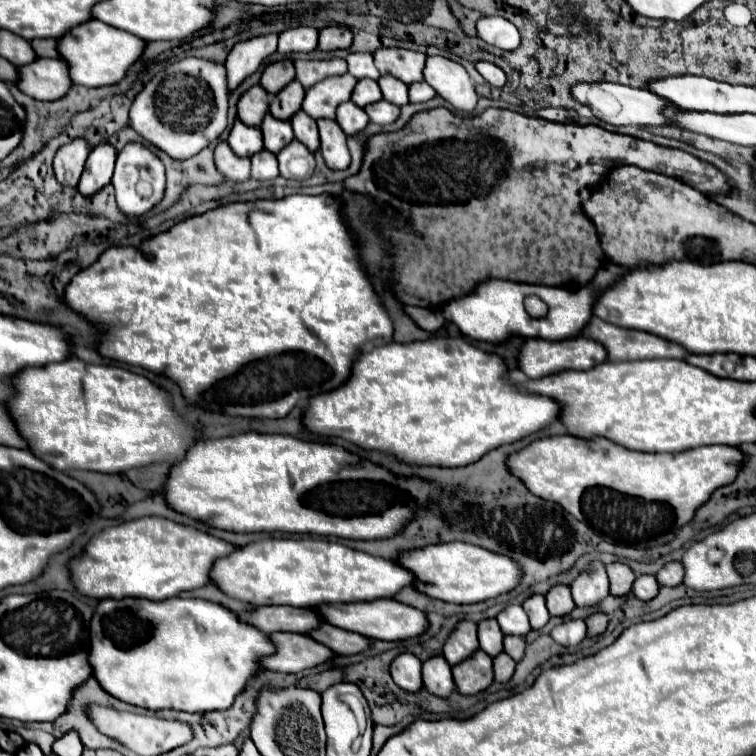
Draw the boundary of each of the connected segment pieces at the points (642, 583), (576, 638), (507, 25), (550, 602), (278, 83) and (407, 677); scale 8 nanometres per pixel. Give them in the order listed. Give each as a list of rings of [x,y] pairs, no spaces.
[[[638,576],[634,582],[634,596],[638,596],[640,600],[652,600],[658,594],[660,586],[656,582],[656,576]]]
[[[568,620],[558,624],[550,636],[562,646],[576,646],[586,636],[586,622],[584,620]]]
[[[482,16],[476,22],[476,32],[478,38],[502,50],[514,50],[520,46],[520,34],[516,26],[502,16]]]
[[[564,584],[552,586],[546,594],[546,606],[548,606],[550,616],[568,614],[576,606],[572,600],[572,594],[570,594],[570,586],[564,586]]]
[[[280,60],[274,64],[268,64],[262,72],[262,80],[260,84],[264,86],[266,92],[276,94],[280,92],[286,84],[290,84],[294,80],[294,64],[292,60]]]
[[[402,652],[394,658],[392,666],[390,666],[390,674],[392,680],[406,692],[418,692],[422,688],[422,674],[420,674],[422,662],[410,654],[410,652]]]

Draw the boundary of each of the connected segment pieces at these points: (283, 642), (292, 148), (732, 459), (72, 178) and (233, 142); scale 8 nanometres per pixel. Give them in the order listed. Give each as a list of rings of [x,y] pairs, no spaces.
[[[274,632],[270,636],[274,640],[276,652],[274,656],[264,656],[260,660],[262,668],[278,670],[278,672],[300,672],[306,668],[314,668],[318,664],[324,664],[334,656],[330,648],[324,644],[312,640],[304,634],[292,634],[292,632]]]
[[[292,140],[290,144],[286,144],[286,148],[282,148],[282,152],[278,152],[278,164],[280,164],[280,174],[284,178],[304,180],[314,172],[314,156],[298,140]]]
[[[564,434],[540,438],[520,452],[510,454],[510,460],[506,462],[510,464],[510,472],[514,472],[514,476],[518,476],[518,480],[522,480],[522,484],[526,484],[534,496],[558,502],[562,508],[566,508],[566,512],[588,524],[606,542],[650,548],[670,542],[676,530],[692,520],[698,506],[702,506],[716,488],[726,486],[736,478],[742,460],[744,454],[730,446],[698,446],[678,454],[650,454],[626,450],[604,438],[590,442]]]
[[[74,138],[72,142],[58,148],[58,152],[54,156],[54,172],[56,172],[56,178],[60,184],[78,186],[88,152],[90,152],[90,146],[82,138]]]
[[[236,118],[232,132],[228,136],[228,144],[236,156],[250,158],[252,154],[262,150],[262,132],[260,126],[246,126]]]

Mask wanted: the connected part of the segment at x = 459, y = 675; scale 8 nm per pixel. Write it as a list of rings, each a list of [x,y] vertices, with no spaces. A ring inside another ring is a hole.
[[[478,650],[460,664],[452,666],[454,684],[462,694],[478,694],[492,684],[492,658]]]

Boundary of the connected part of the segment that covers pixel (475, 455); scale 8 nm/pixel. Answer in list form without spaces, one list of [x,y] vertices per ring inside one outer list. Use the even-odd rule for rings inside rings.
[[[460,334],[450,338],[434,338],[412,344],[382,344],[372,352],[362,352],[354,360],[350,380],[338,392],[324,392],[308,400],[302,414],[302,426],[312,434],[340,436],[362,450],[378,450],[394,456],[410,466],[442,466],[458,468],[480,460],[486,452],[516,442],[558,418],[558,402],[520,392],[506,378],[506,366],[500,356],[486,354],[470,346]]]

